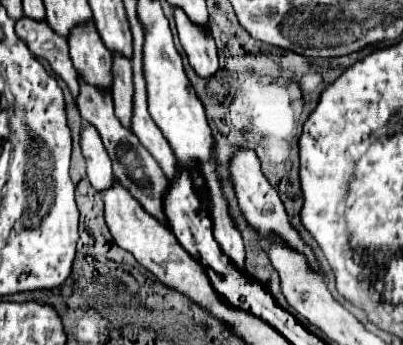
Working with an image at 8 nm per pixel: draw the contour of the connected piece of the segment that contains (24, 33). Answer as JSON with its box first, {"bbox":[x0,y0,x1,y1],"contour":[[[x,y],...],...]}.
{"bbox":[16,17,78,95],"contour":[[[20,17],[16,23],[16,33],[24,43],[28,43],[28,49],[50,63],[50,67],[68,83],[72,95],[78,95],[78,81],[76,81],[76,69],[68,57],[68,43],[66,37],[58,35],[48,21],[34,21],[30,17]]]}

